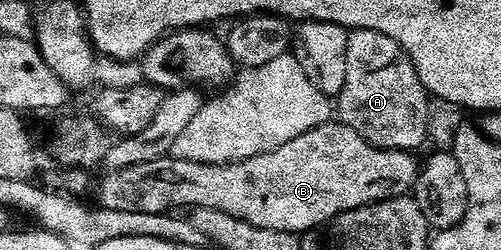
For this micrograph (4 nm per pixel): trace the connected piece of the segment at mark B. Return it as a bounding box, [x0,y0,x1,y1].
[96,122,423,234]

